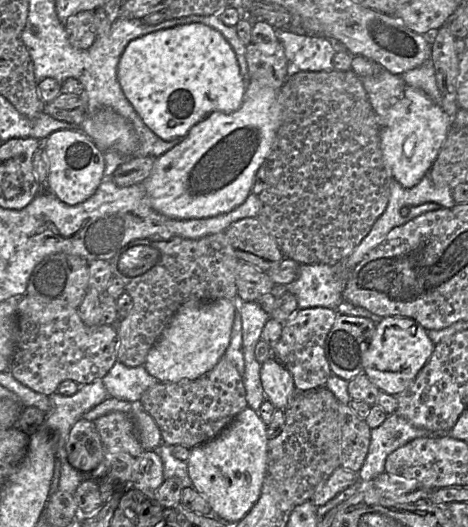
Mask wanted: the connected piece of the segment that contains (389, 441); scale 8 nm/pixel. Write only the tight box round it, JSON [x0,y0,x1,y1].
[357,413,449,482]

